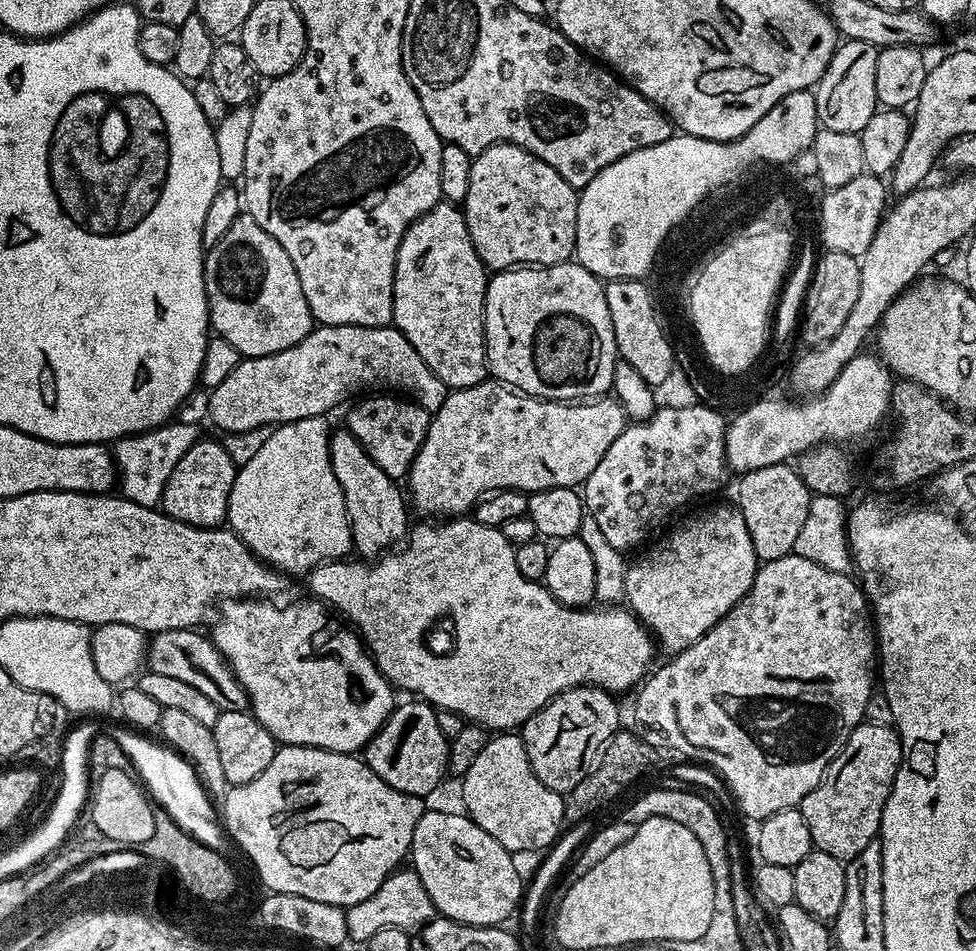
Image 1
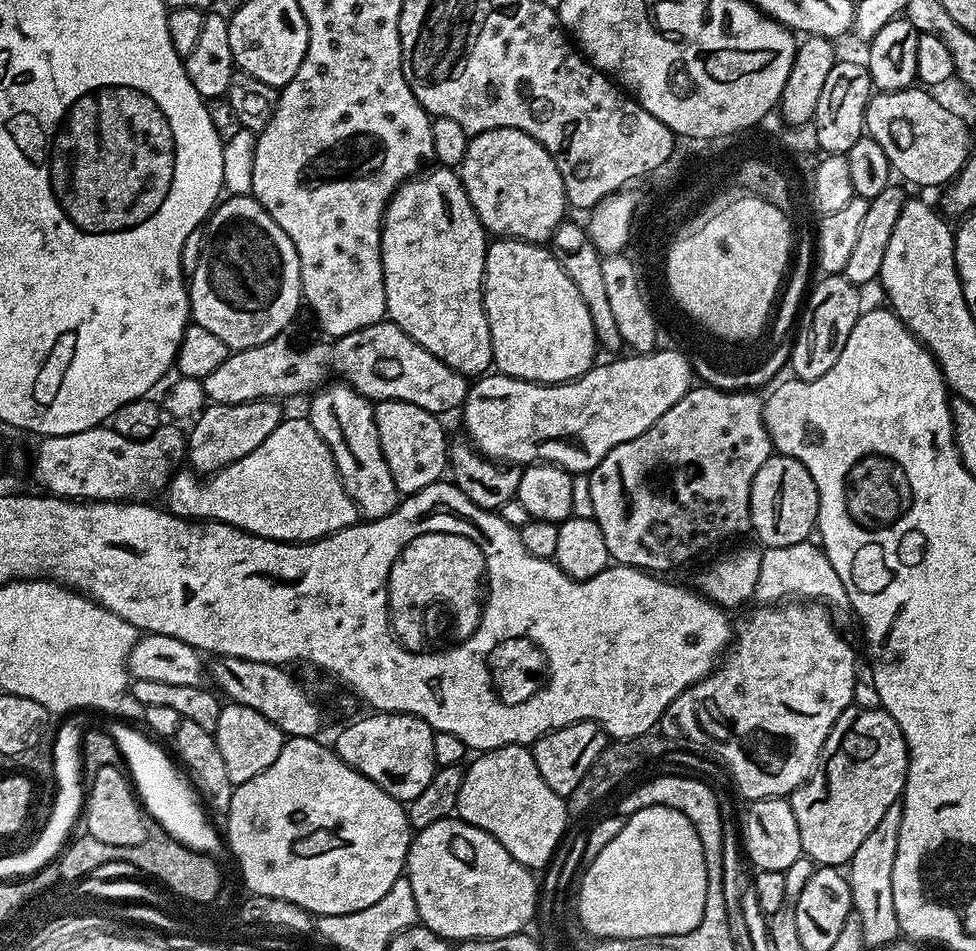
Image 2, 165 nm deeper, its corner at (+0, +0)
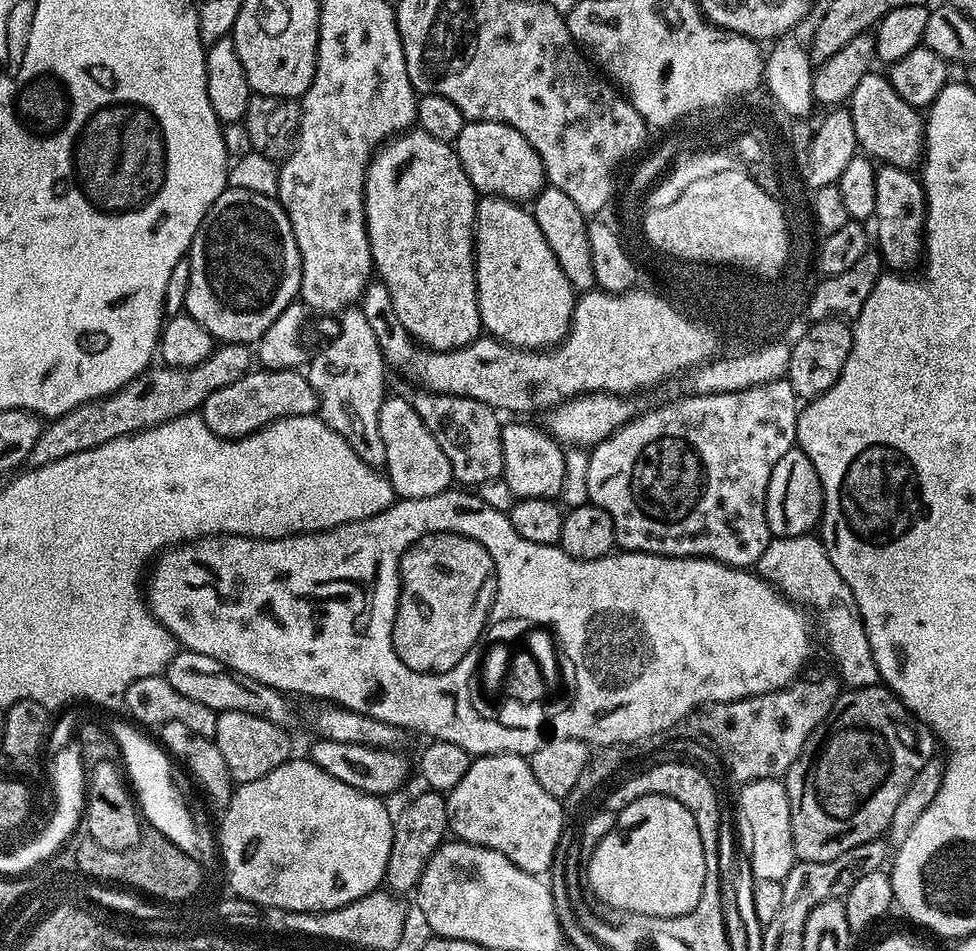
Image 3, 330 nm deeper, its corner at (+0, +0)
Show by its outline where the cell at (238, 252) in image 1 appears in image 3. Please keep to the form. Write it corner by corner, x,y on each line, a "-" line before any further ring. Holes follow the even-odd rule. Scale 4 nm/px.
225,188
210,206
206,218
202,218
186,259
190,264
190,276
184,308
189,316
202,322
217,341
225,344
251,345
259,341
270,322
300,295
300,255
296,239
279,199
270,196

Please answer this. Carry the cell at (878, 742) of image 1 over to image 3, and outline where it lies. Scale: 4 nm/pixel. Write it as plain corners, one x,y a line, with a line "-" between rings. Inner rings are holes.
883,683
841,691
837,695
830,714
812,731
810,738
802,746
798,758
790,766
786,779
783,781
784,788
788,791
788,801
790,802
790,826
792,827
797,861
806,864
832,862
834,858
846,854
846,850
854,850
854,846
862,846
862,842
870,842
883,837
888,831
888,823
894,818
894,809
898,807
898,802
902,802
902,794
906,794
906,789
909,788
910,782
914,782
914,778
918,775
918,770
922,770
922,766
926,766
926,762
933,759
935,752
932,751
935,748
938,748
938,741
932,731
928,729
928,725
920,723
908,711
904,703
889,688
884,687

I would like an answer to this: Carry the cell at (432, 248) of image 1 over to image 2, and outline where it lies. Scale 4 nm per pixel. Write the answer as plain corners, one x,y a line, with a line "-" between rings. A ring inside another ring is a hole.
436,166
433,169
433,172
424,170
413,176
411,180
405,180
400,189
393,194
392,200
388,203
388,209
384,212
384,227
380,230
380,257
382,258
382,274
386,286
386,306
388,307
386,316
393,324
398,325
406,335
414,338
414,342
418,342
418,346
430,350
430,354
434,354
434,358
446,362
446,366
450,366
456,372
461,372
466,377
476,378
487,373
493,367
492,335
488,325
488,315
484,309
484,263
490,240
462,186
459,175
453,169
443,166

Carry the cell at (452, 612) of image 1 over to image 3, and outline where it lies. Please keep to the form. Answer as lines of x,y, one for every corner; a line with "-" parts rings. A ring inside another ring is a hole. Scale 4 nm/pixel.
449,490
442,494
434,494
430,498
397,499
385,512
379,512
378,515
365,520
330,528
326,532
283,536
277,540
262,540
251,536
201,536
199,540
193,540
187,544
178,544
174,548
161,552
147,573
146,599
148,609
155,614
158,623
166,626
166,630
170,630
170,634
181,649
206,654
206,658
218,658
218,662
230,666
230,670
238,670
238,674
246,674
249,678
258,678
258,682
266,682
266,686
276,688
279,692
285,694
291,694
293,697
313,696
311,698
313,701
341,704
343,708
361,712
370,718
382,718
382,722
402,726
408,729
409,733
421,732
422,735
428,736
424,738
454,742
454,746
462,746
462,750
472,753
473,757
493,756
499,752
513,752
516,756
528,758
531,757
534,750
538,750
538,746
544,744
546,737
551,738
553,736
578,738
579,740
585,740
589,746
635,745
642,738
646,738
646,734
654,734
658,730
673,728
675,724
687,721
688,715
695,708
701,707
700,709
703,709
705,706
725,704
731,700
750,698
788,687
803,673
800,671
807,666
808,659
812,656
812,632
808,629
807,618
804,617
805,609
801,605
792,603
788,597
776,589
775,584
763,580
755,571
732,568
728,564
723,564
717,560
707,560
704,556
655,556
649,552
625,552
623,550
597,560
575,560
570,554
566,554
563,548
555,544
539,544
538,542
530,542
530,538
522,538
522,534
518,534
512,528
512,523
509,522
505,513
493,510
490,506
486,506
486,502
480,500
479,495
472,493
471,496
468,492
471,491

